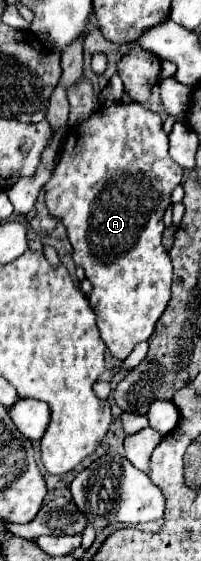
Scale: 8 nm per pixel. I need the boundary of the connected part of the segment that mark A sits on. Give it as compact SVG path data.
M137 102L101 106L85 122L69 130L53 176L43 186L51 216L59 218L69 232L73 262L83 266L87 280L93 284L89 304L97 316L101 338L117 360L125 360L139 342L149 340L171 300L173 266L167 250L161 246L163 214L171 206L173 188L183 182L183 168L169 156L169 138L161 124L159 114Z

